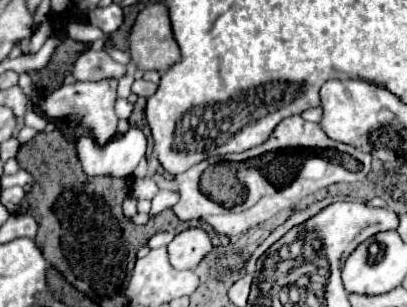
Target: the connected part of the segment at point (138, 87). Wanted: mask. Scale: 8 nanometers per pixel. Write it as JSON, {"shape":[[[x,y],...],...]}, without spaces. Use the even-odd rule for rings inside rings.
{"shape":[[[136,79],[136,81],[132,83],[132,93],[140,95],[140,97],[150,97],[150,95],[154,95],[156,89],[158,89],[156,83],[148,83],[148,81],[144,81],[144,79]]]}

